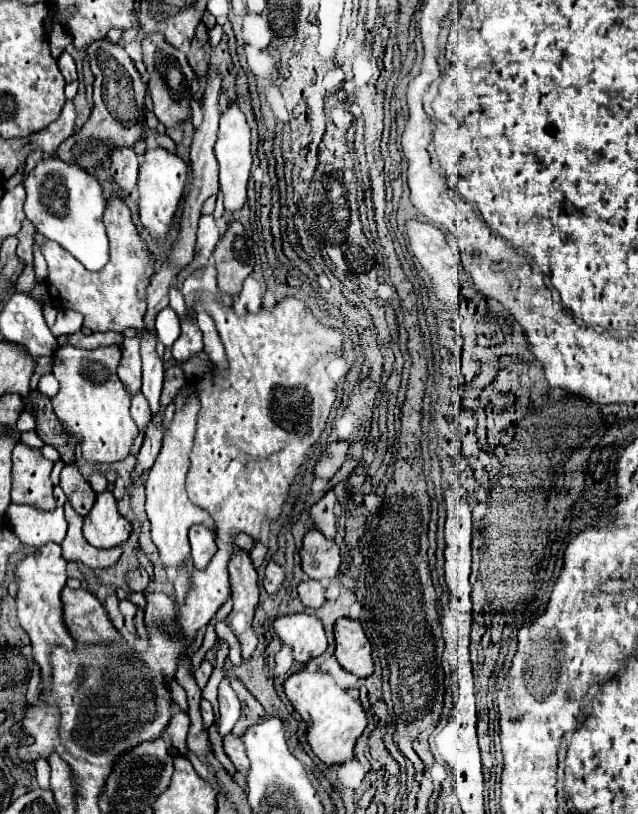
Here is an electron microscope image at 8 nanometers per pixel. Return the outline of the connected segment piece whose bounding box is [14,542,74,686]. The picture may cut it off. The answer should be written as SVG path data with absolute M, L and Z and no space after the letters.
M48 542L40 546L34 554L24 556L16 568L14 568L16 584L18 584L18 594L16 594L16 606L18 606L18 622L26 630L32 642L32 654L34 660L42 668L42 678L44 686L50 682L50 648L56 644L66 646L68 650L74 648L74 640L70 638L68 628L62 622L62 602L60 602L60 592L66 586L66 560L62 558L62 548L54 542Z

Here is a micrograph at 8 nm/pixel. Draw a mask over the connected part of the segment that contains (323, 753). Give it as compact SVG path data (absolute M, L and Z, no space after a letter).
M300 670L284 682L284 694L294 710L308 724L308 744L312 752L326 764L336 766L354 758L354 744L366 728L366 712L358 700L348 696L330 674Z

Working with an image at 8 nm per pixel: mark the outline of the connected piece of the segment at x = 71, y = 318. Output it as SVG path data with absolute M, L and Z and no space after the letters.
M60 310L56 324L50 330L58 338L62 334L74 334L80 328L82 328L82 314L74 314L72 310Z

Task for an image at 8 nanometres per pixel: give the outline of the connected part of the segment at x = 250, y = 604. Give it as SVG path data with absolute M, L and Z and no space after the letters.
M248 550L232 552L228 562L228 574L230 574L234 608L224 622L230 626L230 630L238 638L242 646L242 658L250 658L250 654L254 652L258 644L252 632L252 618L258 606L258 584L256 584L258 576Z

